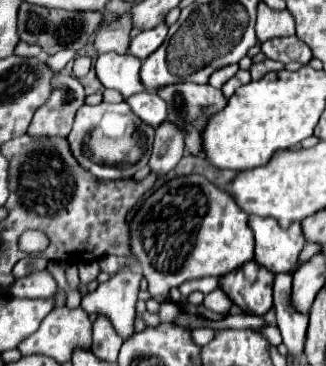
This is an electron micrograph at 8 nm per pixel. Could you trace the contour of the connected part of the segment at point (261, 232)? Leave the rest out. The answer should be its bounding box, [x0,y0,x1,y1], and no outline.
[248,216,306,274]

